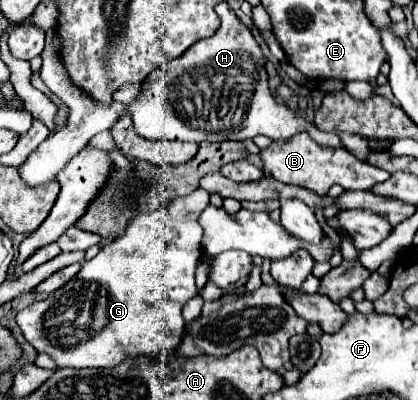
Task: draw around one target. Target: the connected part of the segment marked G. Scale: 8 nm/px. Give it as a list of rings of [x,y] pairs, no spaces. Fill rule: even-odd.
[[[194,190],[192,194],[188,196],[182,196],[182,198],[176,198],[170,206],[162,206],[154,212],[148,212],[148,214],[136,214],[136,218],[132,218],[132,222],[128,222],[126,226],[126,232],[114,240],[112,244],[106,244],[98,256],[94,256],[92,260],[86,260],[80,268],[80,272],[68,282],[64,284],[62,288],[58,288],[56,292],[52,292],[46,300],[40,300],[40,302],[34,302],[32,306],[20,310],[16,314],[16,322],[24,334],[24,338],[38,350],[38,352],[44,352],[48,356],[52,356],[52,360],[58,364],[58,368],[112,368],[112,366],[118,366],[124,358],[130,358],[130,356],[150,356],[150,358],[156,358],[160,362],[166,362],[168,356],[172,356],[176,352],[176,348],[180,346],[182,342],[182,336],[186,332],[186,324],[182,320],[182,306],[196,296],[196,286],[194,286],[194,274],[196,274],[196,266],[202,258],[202,226],[198,222],[198,216],[200,216],[200,210],[204,210],[204,206],[208,206],[208,194],[206,190]]]

